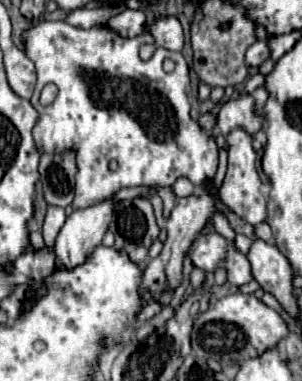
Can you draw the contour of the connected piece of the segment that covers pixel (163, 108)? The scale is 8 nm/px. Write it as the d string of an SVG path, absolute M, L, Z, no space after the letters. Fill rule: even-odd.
M39 20L33 26L29 26L27 30L23 30L21 40L25 44L25 54L33 60L35 70L37 70L37 86L35 86L35 92L33 92L33 98L31 98L33 108L37 108L37 112L39 112L39 120L37 120L37 124L33 128L35 148L39 152L43 152L43 154L57 154L57 152L67 152L67 150L75 152L75 158L77 158L77 176L75 176L77 184L75 184L75 198L73 198L73 206L75 208L85 208L89 204L97 204L97 200L105 200L111 194L119 192L121 188L129 188L129 186L139 186L139 184L147 184L147 186L171 186L179 176L187 176L195 186L201 186L207 178L215 176L215 172L217 172L217 144L189 116L189 110L191 110L191 102L189 102L189 98L191 98L189 68L187 68L187 62L185 62L181 52L171 52L167 48L157 48L155 54L149 60L141 60L139 58L139 48L143 44L153 44L153 36L151 34L143 32L143 34L139 34L135 38L123 38L115 30L111 30L109 26L93 26L93 28L85 30L85 28L71 26L71 24L63 22L63 20L61 22ZM165 58L171 58L175 62L175 70L169 72L169 74L163 70L163 60ZM45 84L55 84L57 86L57 98L49 106L41 106L39 104L39 94L41 94Z

